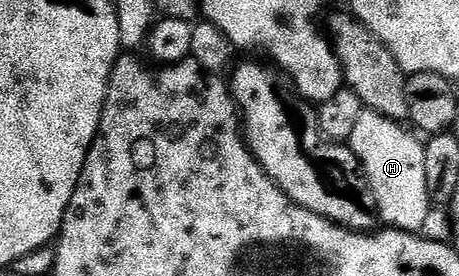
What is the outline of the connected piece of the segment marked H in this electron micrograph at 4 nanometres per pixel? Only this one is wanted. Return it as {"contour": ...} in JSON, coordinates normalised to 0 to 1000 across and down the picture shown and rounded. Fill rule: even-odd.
{"contour":[[[795,402],[760,514],[813,692],[817,768],[826,775],[828,804],[885,844],[919,837],[926,779],[935,779],[943,754],[935,721],[935,678],[926,663],[924,514],[911,504],[915,507],[885,449],[839,431],[839,417]]]}

